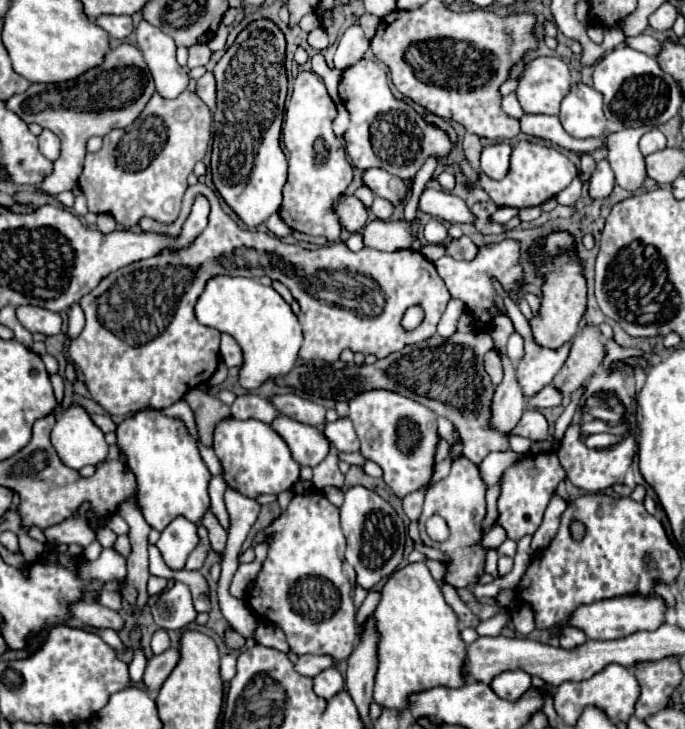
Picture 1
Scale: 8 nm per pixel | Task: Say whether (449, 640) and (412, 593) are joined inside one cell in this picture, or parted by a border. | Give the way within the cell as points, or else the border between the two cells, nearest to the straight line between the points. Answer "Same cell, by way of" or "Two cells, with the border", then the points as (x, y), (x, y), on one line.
Same cell, by way of (432, 622)

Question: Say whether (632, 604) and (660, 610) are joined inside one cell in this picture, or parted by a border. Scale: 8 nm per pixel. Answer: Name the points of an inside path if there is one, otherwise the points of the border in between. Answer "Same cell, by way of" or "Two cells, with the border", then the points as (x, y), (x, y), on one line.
Same cell, by way of (645, 609)

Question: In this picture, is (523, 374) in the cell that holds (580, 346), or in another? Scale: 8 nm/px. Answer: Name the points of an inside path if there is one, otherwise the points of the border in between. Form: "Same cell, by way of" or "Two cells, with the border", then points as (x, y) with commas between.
Two cells, with the border (552, 384), (554, 378), (557, 376), (557, 373), (559, 373), (559, 371), (563, 368), (563, 365), (567, 360), (570, 351), (570, 344)

